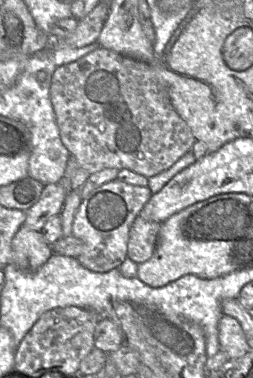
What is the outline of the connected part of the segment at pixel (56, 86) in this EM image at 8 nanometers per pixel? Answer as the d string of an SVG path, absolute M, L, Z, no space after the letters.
M104 47L90 52L77 61L56 68L51 78L50 99L62 143L68 149L70 155L77 160L79 167L85 169L90 175L103 169L115 168L117 170L128 169L146 178L150 178L170 168L177 160L191 150L192 145L196 141L189 126L172 107L166 91L158 83L152 66L143 61L115 53Z

